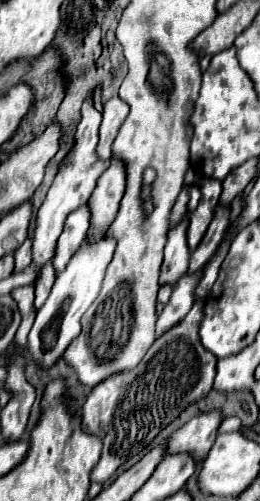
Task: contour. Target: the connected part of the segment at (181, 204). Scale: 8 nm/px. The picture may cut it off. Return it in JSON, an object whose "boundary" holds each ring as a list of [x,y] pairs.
{"boundary":[[[184,186],[179,196],[177,197],[177,200],[171,212],[169,226],[170,229],[175,227],[182,220],[184,214],[187,212],[188,201],[189,201],[188,187]]]}

